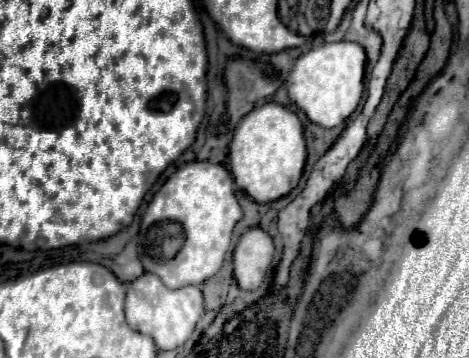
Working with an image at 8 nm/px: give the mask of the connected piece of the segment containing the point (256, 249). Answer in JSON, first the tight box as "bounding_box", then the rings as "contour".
{"bounding_box":[234,227,274,291],"contour":[[[260,227],[248,229],[234,249],[234,277],[242,291],[256,291],[274,255],[272,237]]]}

